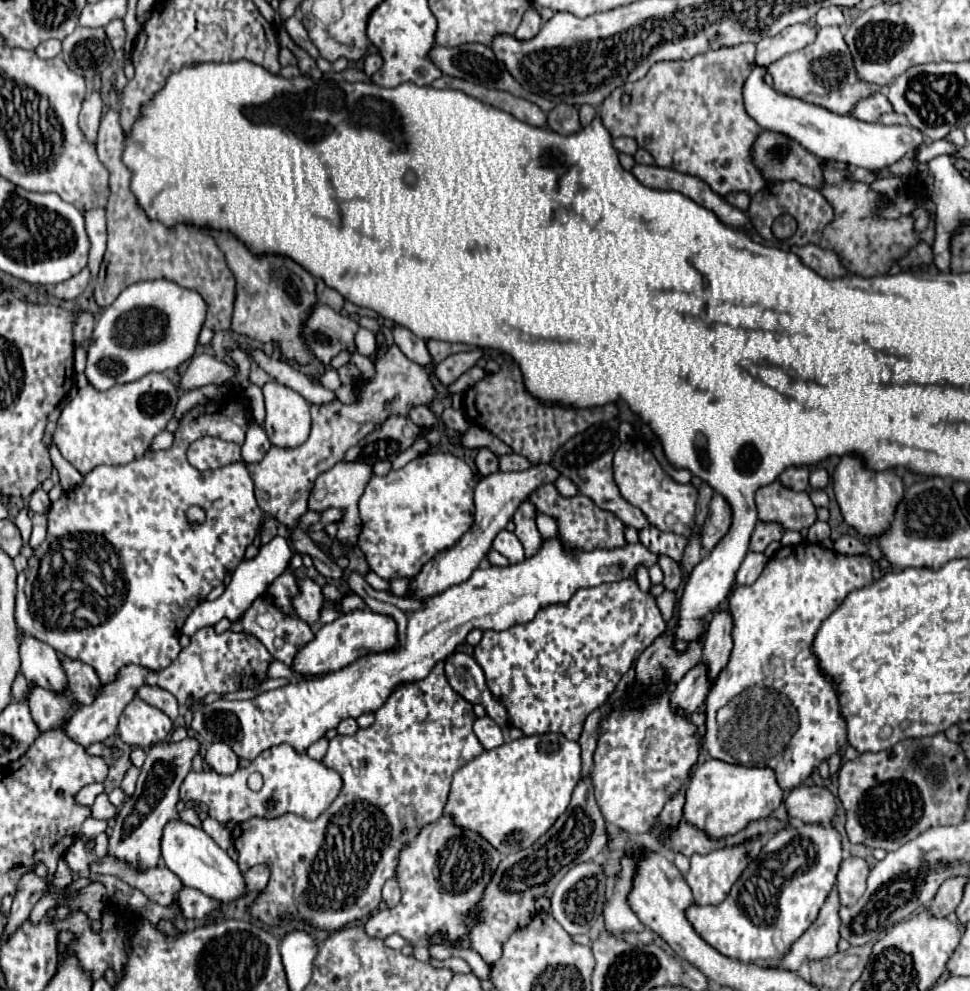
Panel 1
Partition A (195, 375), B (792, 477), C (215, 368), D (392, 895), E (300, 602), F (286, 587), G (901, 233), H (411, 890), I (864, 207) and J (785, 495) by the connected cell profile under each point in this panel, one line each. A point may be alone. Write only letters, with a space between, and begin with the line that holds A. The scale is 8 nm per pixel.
A C
B
D
E
F
G I
H
J

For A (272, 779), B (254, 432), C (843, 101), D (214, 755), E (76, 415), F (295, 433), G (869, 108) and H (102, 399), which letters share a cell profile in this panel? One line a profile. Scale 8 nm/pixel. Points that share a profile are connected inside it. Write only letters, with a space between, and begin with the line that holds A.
A
B
C
D
E H
F
G

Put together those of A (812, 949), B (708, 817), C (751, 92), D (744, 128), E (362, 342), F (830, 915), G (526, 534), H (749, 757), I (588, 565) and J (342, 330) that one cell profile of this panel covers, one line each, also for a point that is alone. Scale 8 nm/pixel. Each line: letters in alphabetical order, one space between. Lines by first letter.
A F
B
C
D
E
G
H
I
J

